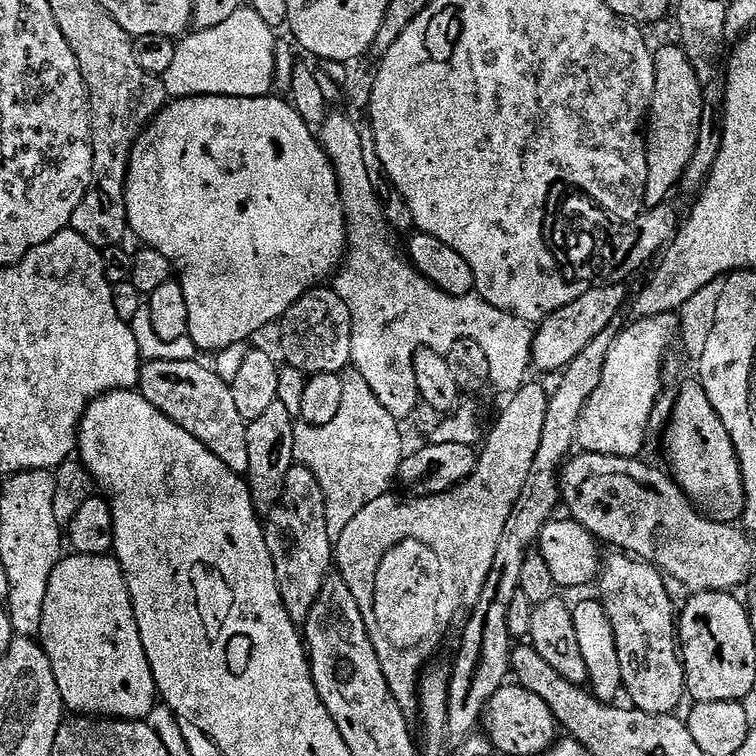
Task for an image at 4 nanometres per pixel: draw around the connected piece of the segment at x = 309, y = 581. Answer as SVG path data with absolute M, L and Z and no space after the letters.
M293 466L290 474L286 474L282 498L267 517L264 537L276 567L284 605L298 626L307 625L314 602L334 568L334 537L328 533L325 514L324 495L322 486L318 486L318 478L314 478L309 468Z

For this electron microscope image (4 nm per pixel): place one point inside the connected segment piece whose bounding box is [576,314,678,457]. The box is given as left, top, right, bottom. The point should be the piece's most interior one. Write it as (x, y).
(616, 419)

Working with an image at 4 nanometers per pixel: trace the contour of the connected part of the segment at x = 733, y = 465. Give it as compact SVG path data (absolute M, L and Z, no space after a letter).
M700 383L684 384L680 388L680 393L675 393L672 419L666 425L667 432L668 460L672 463L670 472L676 485L684 491L688 499L709 520L717 522L739 521L744 514L744 479L740 469L740 460L736 456L734 442L730 438L726 426L722 426L714 406L710 406L710 398L706 394L706 390Z

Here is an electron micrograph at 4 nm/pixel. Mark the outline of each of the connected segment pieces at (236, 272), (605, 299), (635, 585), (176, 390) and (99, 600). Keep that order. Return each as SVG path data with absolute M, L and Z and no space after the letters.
M276 94L266 96L185 96L173 99L152 119L151 124L136 140L132 157L128 160L128 181L126 182L126 210L131 235L140 239L141 245L158 250L170 258L178 283L186 294L186 306L190 317L188 337L201 353L215 354L235 344L251 341L255 332L267 324L275 325L280 317L298 302L307 292L317 287L328 275L341 267L348 247L348 225L344 204L340 200L340 184L332 161L324 153L324 147L314 135L298 110L287 99L279 100Z
M597 283L592 286L597 288L589 287L584 290L589 292L581 291L576 299L539 321L532 337L532 363L537 369L540 367L544 372L559 373L567 368L570 362L574 362L574 358L578 358L578 354L582 354L582 350L586 350L586 346L590 346L590 342L594 342L594 338L602 334L602 330L617 323L616 315L624 303L624 307L629 303L630 295L628 296L623 283L611 283Z
M616 550L611 553L613 556L603 561L602 571L598 577L598 585L600 584L600 593L598 599L604 605L606 614L610 618L610 626L614 630L614 642L618 646L618 666L622 670L622 682L624 683L623 691L628 692L631 707L636 708L639 712L646 714L654 714L655 716L667 716L677 711L683 700L686 700L686 681L684 678L684 661L682 659L681 649L678 647L678 612L677 609L672 609L672 596L668 593L666 577L655 564L643 559L637 558L631 554L625 554L623 551Z
M199 359L188 361L150 361L140 365L138 391L166 418L173 420L186 434L198 438L232 472L247 473L250 450L246 446L248 424L238 414L232 385Z
M68 554L61 559L55 570L50 574L50 582L46 586L46 606L42 606L42 626L38 637L45 654L50 658L54 678L58 682L58 690L64 699L64 707L69 713L83 714L93 718L119 718L122 720L147 721L158 703L158 693L154 674L150 670L150 662L146 658L146 650L142 646L142 638L138 630L138 622L134 614L132 599L128 593L128 583L124 572L120 569L120 561L107 556L82 556L79 554Z

